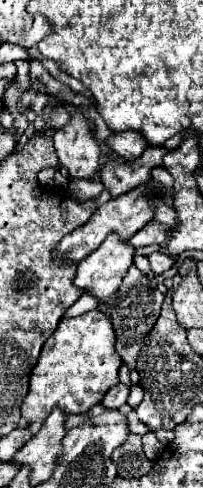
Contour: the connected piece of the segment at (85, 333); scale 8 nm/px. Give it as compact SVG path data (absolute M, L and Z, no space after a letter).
M91 310L75 318L63 318L43 344L29 380L29 394L21 404L21 416L29 422L45 420L53 408L61 408L67 414L87 414L87 410L99 404L105 392L119 382L121 364L123 360L115 350L113 326L107 314Z

